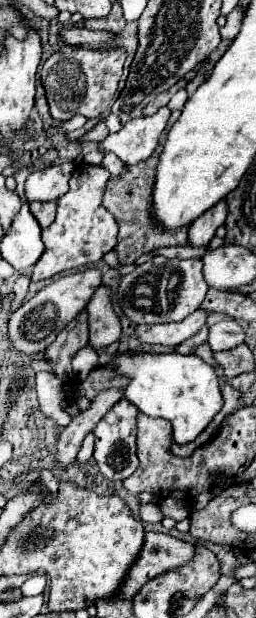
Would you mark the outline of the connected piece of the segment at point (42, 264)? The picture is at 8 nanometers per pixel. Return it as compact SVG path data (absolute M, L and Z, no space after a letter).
M79 163L71 175L69 191L57 201L57 217L55 221L43 231L45 253L33 267L31 281L41 281L55 277L67 269L77 269L89 263L97 263L103 259L107 251L111 251L117 243L117 221L115 217L103 207L103 193L109 181L107 169L89 169L89 165Z

